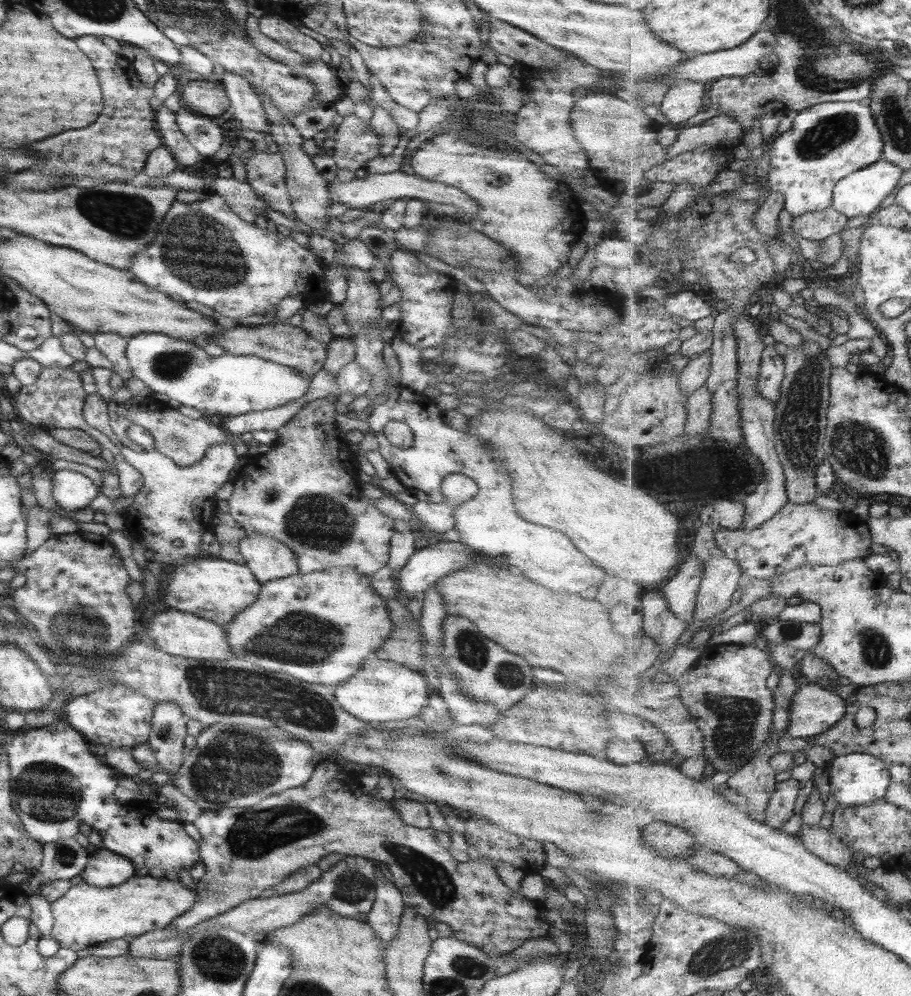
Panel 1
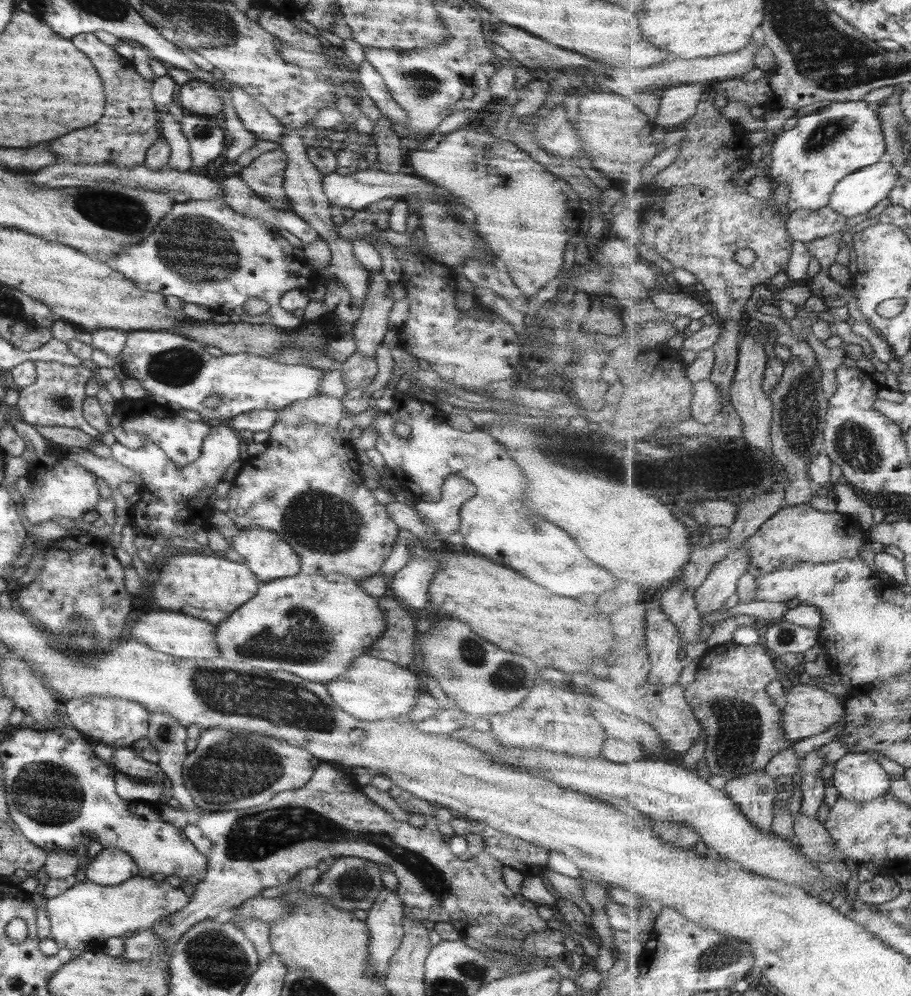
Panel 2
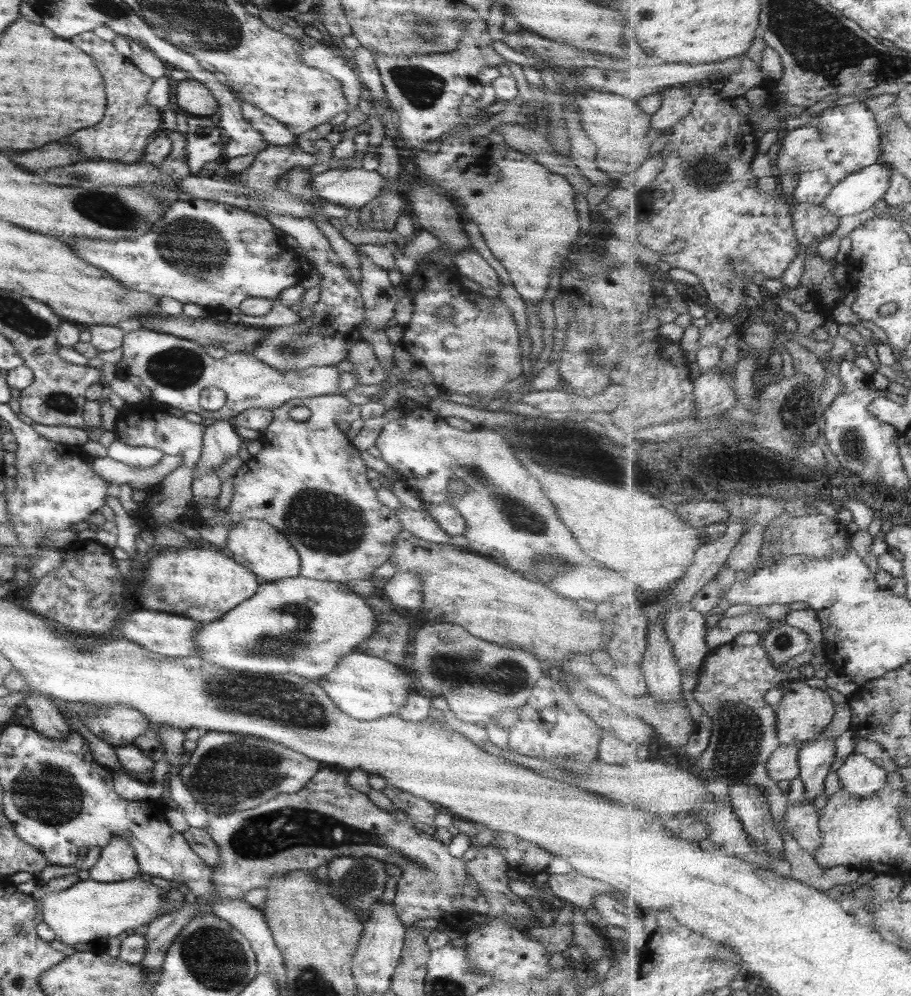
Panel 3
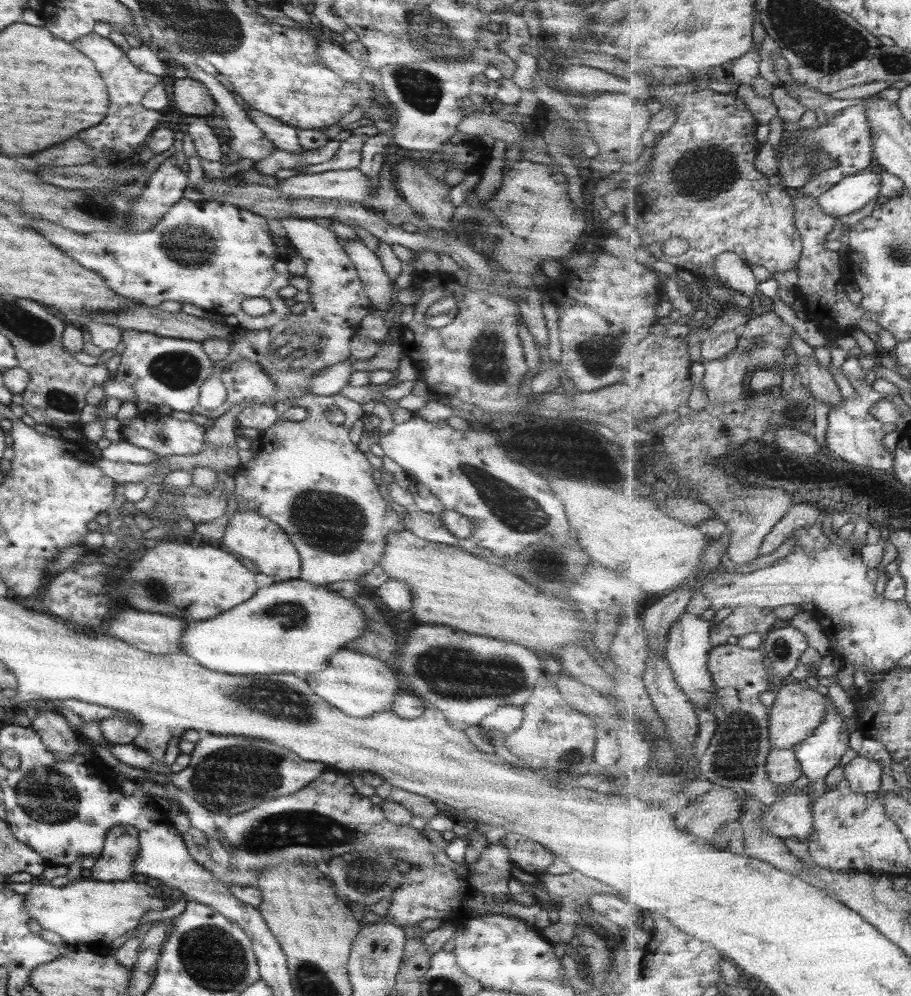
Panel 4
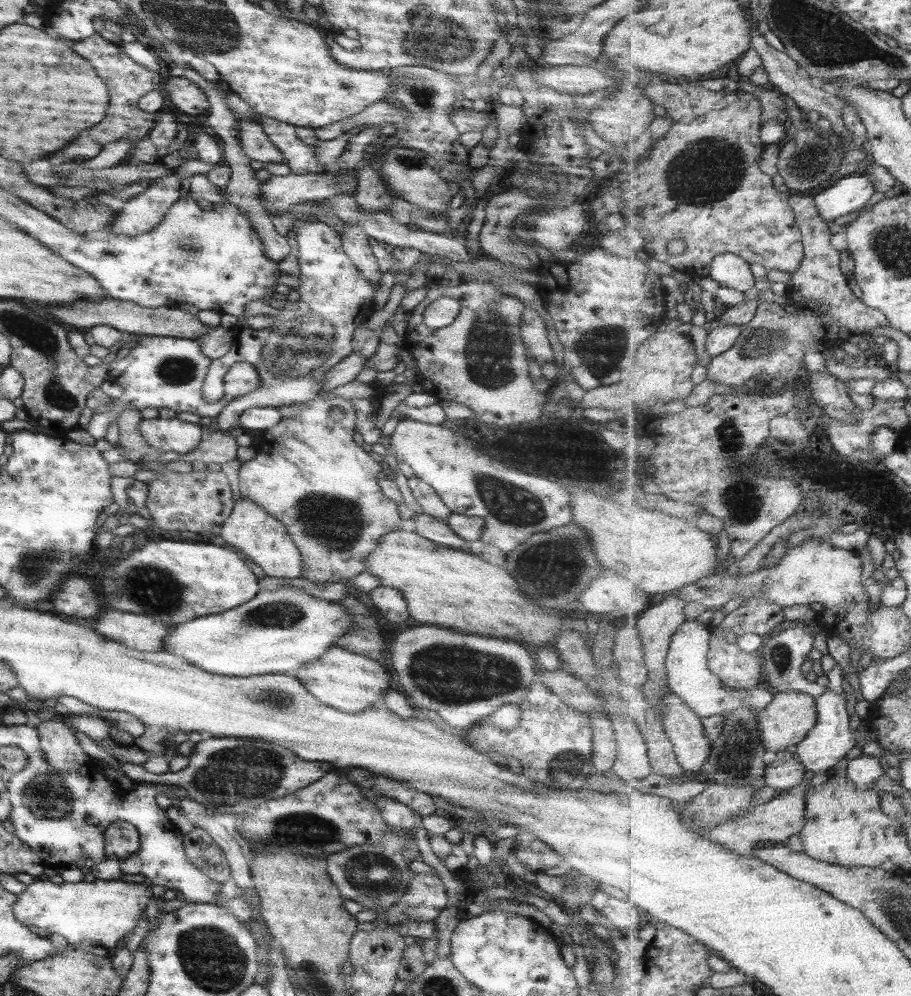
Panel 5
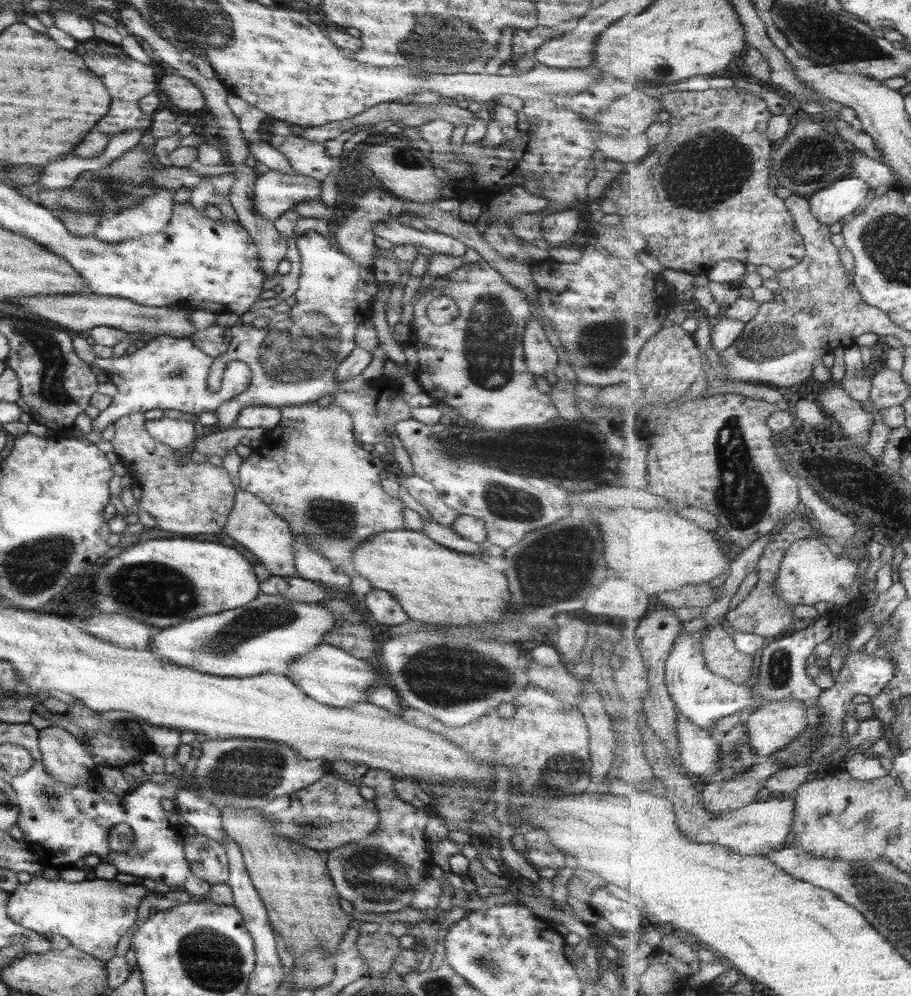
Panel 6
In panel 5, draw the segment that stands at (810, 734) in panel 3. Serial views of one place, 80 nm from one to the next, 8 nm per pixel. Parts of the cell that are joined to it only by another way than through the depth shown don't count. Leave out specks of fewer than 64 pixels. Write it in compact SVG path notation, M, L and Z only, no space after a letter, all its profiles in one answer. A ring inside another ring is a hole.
M787 690L778 692L767 709L759 712L759 730L762 733L763 746L769 755L795 749L803 740L807 739L811 730L818 723L818 709L815 706L815 696Z

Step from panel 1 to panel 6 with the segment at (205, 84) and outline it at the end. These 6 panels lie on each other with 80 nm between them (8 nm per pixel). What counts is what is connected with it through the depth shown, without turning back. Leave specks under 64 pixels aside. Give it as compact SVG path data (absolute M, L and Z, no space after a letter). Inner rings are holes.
M172 73L159 77L157 82L162 94L167 96L167 100L169 100L175 108L187 110L187 112L191 114L203 108L203 95L190 80Z

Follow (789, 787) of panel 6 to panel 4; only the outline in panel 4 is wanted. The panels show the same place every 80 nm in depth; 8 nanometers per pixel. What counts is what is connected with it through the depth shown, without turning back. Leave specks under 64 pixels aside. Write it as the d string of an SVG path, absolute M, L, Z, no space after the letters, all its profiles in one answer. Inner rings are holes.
M774 749L768 756L766 769L776 784L793 784L804 774L794 749Z

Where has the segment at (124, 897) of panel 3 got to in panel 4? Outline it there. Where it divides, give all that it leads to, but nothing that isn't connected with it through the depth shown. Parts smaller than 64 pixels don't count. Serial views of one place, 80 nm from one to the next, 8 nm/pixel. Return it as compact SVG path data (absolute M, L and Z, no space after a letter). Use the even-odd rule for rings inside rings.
M75 880L63 886L39 883L24 894L24 907L42 929L54 932L70 949L104 954L107 944L118 936L130 935L141 916L156 906L153 887L137 880Z

